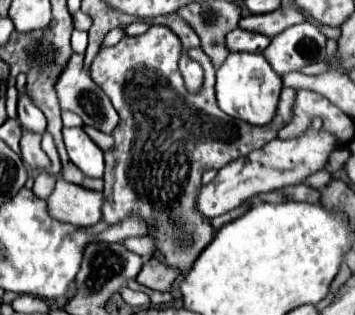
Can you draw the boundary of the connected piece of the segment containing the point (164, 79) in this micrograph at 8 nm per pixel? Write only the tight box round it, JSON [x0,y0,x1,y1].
[92,24,296,274]

